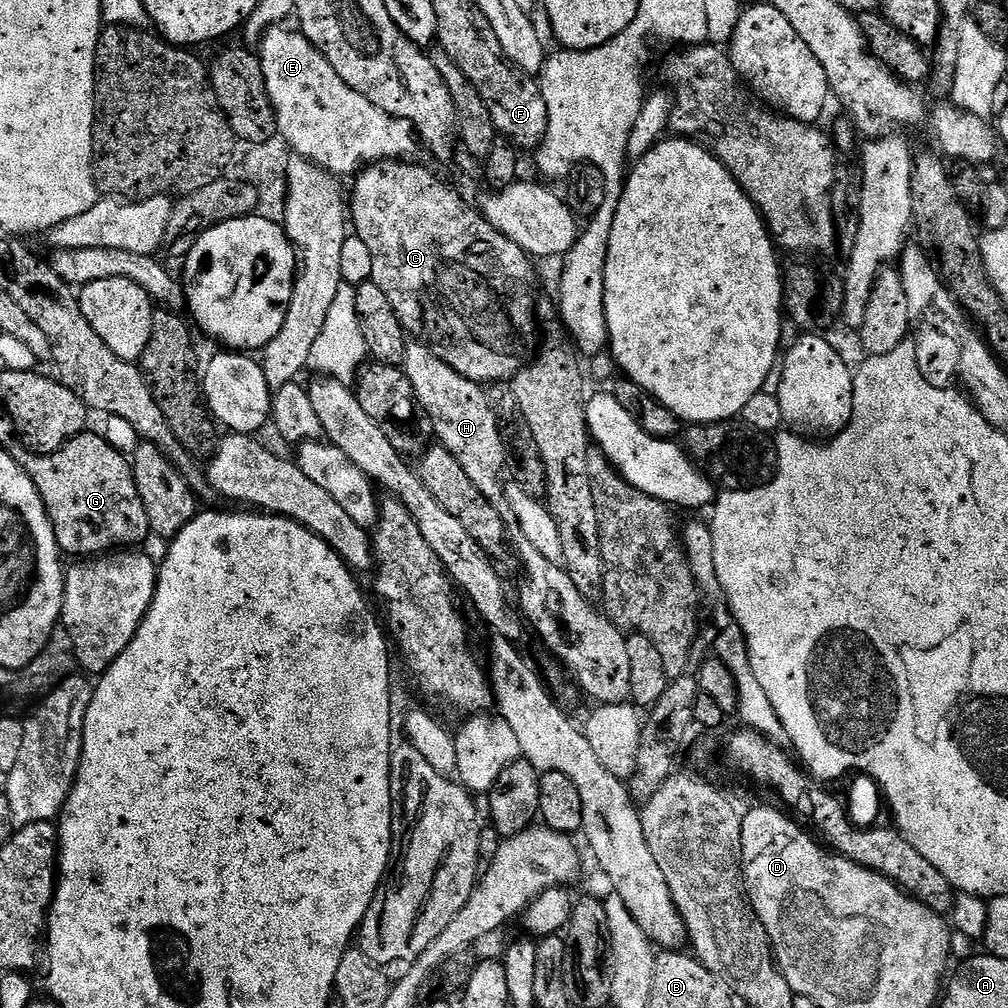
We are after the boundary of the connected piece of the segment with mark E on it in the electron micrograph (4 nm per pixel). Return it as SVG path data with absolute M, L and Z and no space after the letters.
M286 27L270 28L260 37L258 63L275 131L289 149L337 178L351 177L377 160L415 157L412 155L418 149L418 140L412 125L387 116L362 94L346 86L303 32L291 32Z

